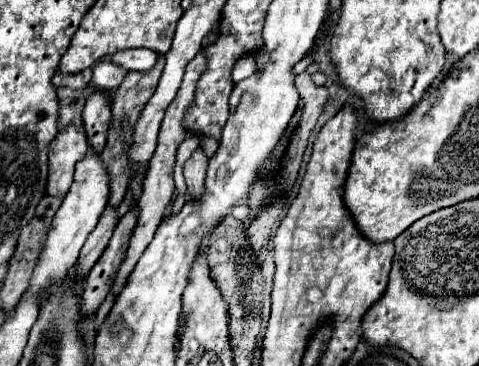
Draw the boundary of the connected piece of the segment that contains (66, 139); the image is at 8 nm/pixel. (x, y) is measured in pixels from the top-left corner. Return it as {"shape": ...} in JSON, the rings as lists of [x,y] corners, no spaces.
{"shape":[[[69,124],[49,144],[49,182],[47,194],[65,196],[73,184],[75,162],[89,152],[89,142],[83,126]]]}

